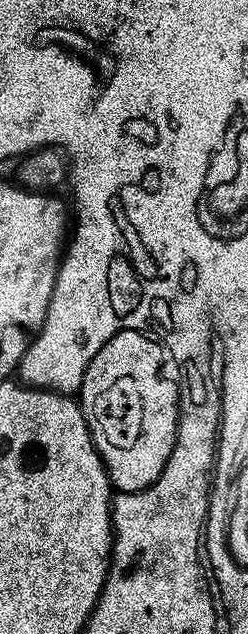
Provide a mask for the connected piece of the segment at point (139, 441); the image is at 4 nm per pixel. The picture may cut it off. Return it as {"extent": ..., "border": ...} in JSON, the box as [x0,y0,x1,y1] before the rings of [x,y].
{"extent":[79,329,179,493],"border":[[[120,329],[110,341],[99,347],[83,375],[79,404],[89,424],[93,445],[109,470],[109,483],[117,493],[138,493],[155,484],[167,467],[167,459],[171,459],[171,449],[177,442],[179,385],[161,374],[161,353],[162,346],[148,332]]]}

